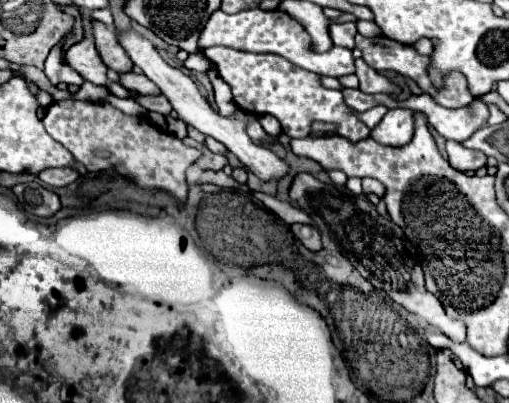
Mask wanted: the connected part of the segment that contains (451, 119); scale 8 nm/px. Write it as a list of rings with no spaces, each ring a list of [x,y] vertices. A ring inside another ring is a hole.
[[[420,94],[420,96],[410,96],[402,106],[426,114],[428,122],[436,128],[440,136],[456,142],[468,140],[488,120],[488,106],[482,100],[474,100],[466,108],[448,110],[436,104],[428,94]]]

